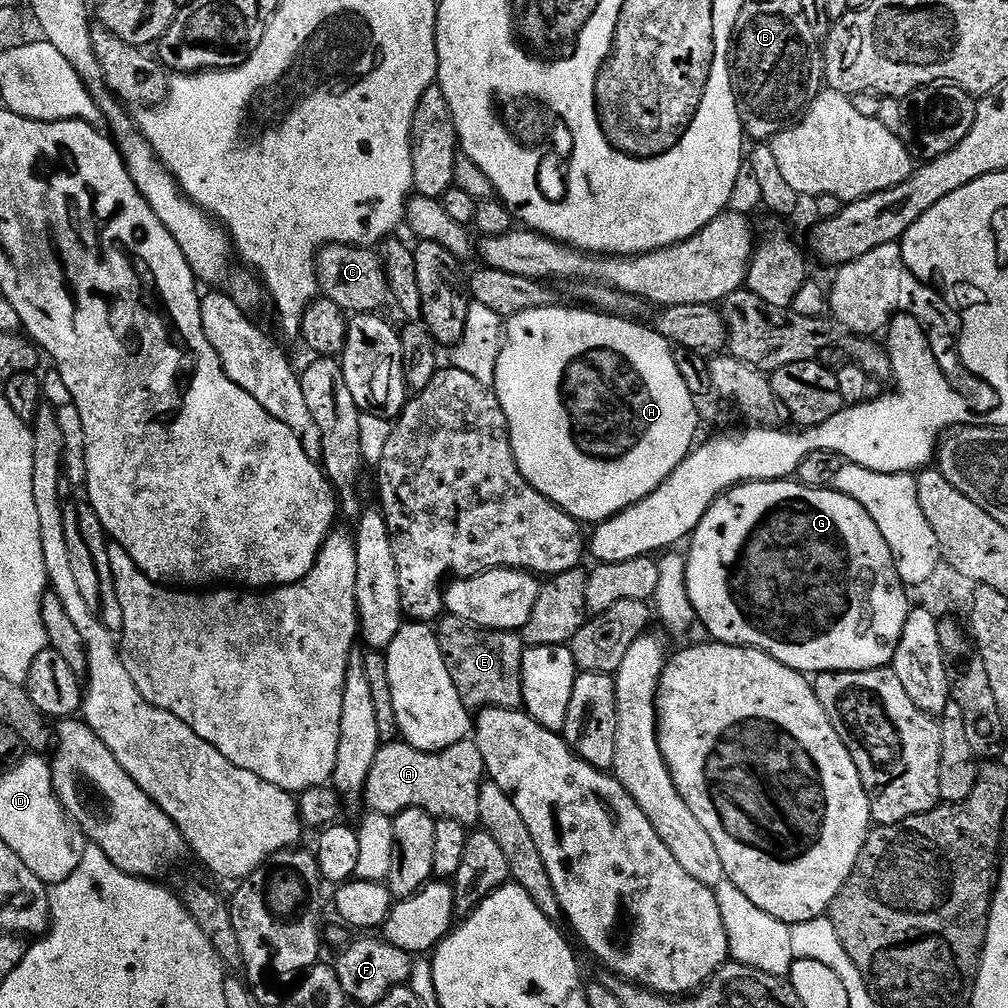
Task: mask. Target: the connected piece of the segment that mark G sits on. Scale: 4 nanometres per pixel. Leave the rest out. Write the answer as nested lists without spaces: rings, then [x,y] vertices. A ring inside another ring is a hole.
[[[795,479],[758,480],[737,484],[729,488],[723,496],[716,499],[708,513],[700,520],[700,525],[690,537],[686,557],[686,586],[689,588],[689,601],[696,611],[696,619],[709,632],[713,641],[721,644],[739,644],[749,648],[757,648],[782,662],[787,668],[805,674],[821,672],[865,672],[875,668],[889,667],[898,650],[898,642],[902,638],[904,628],[908,624],[910,603],[909,589],[904,584],[895,568],[895,560],[890,552],[882,532],[878,530],[874,519],[855,501],[844,493],[832,488],[808,488]]]

